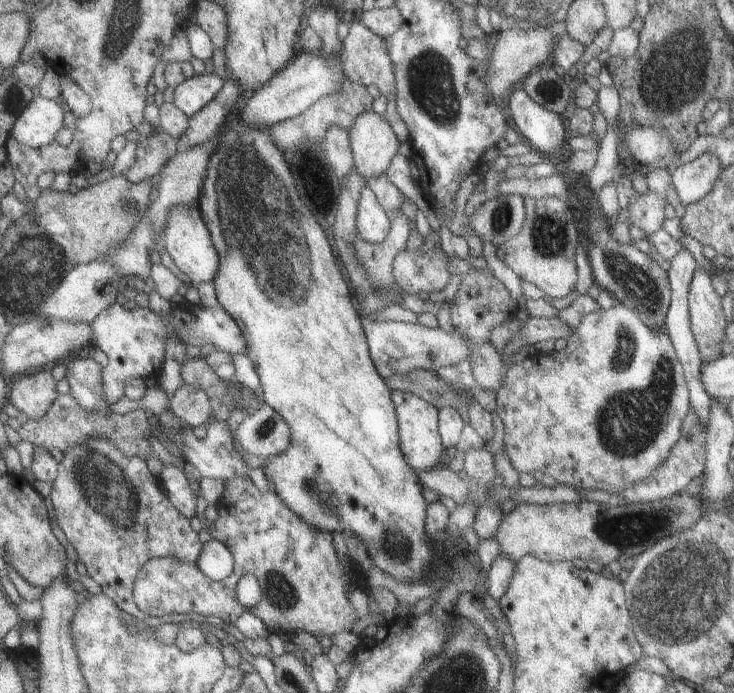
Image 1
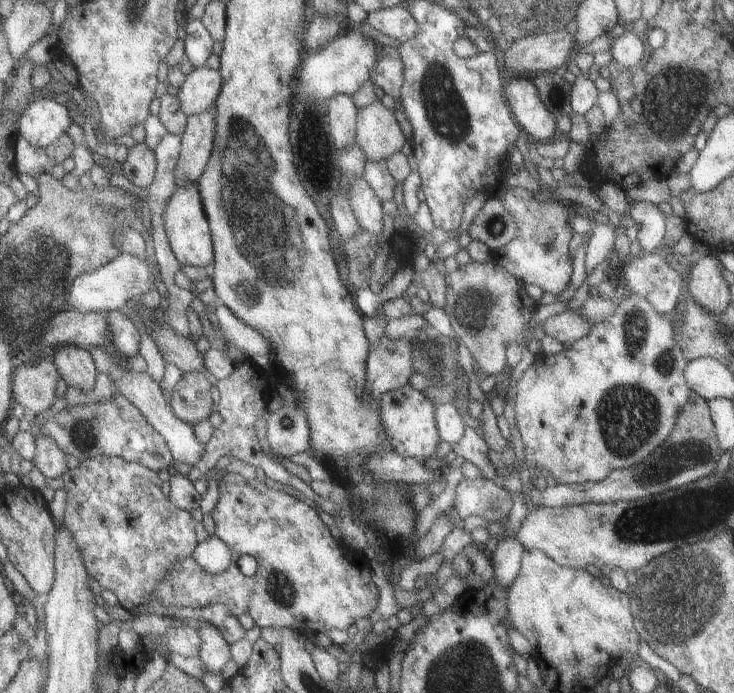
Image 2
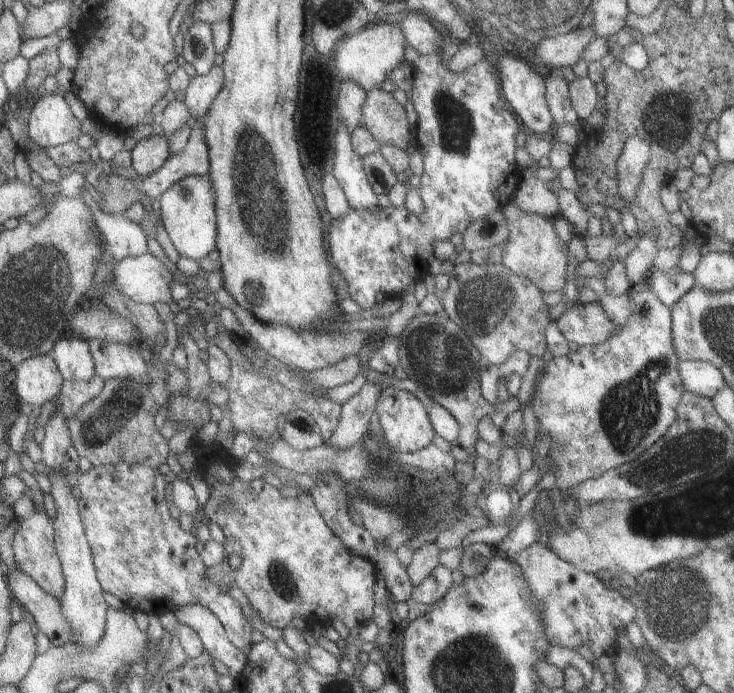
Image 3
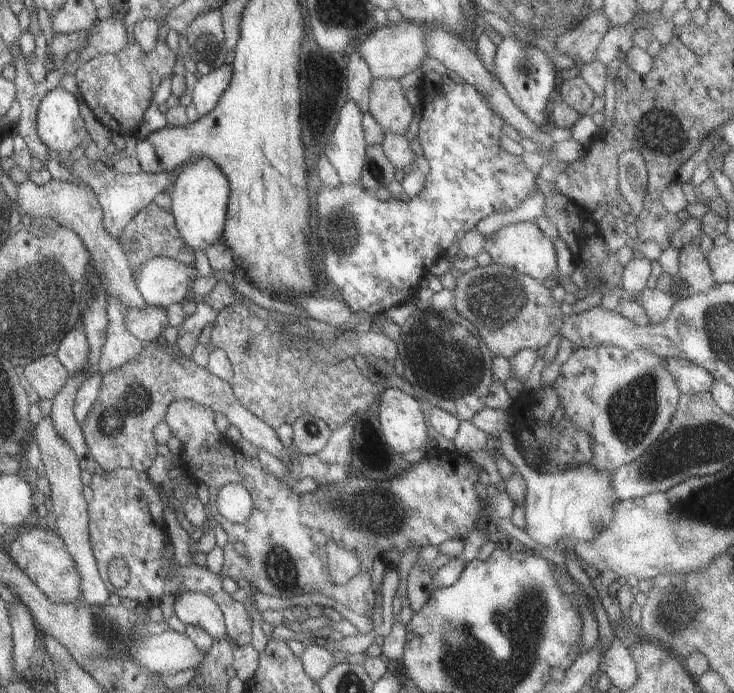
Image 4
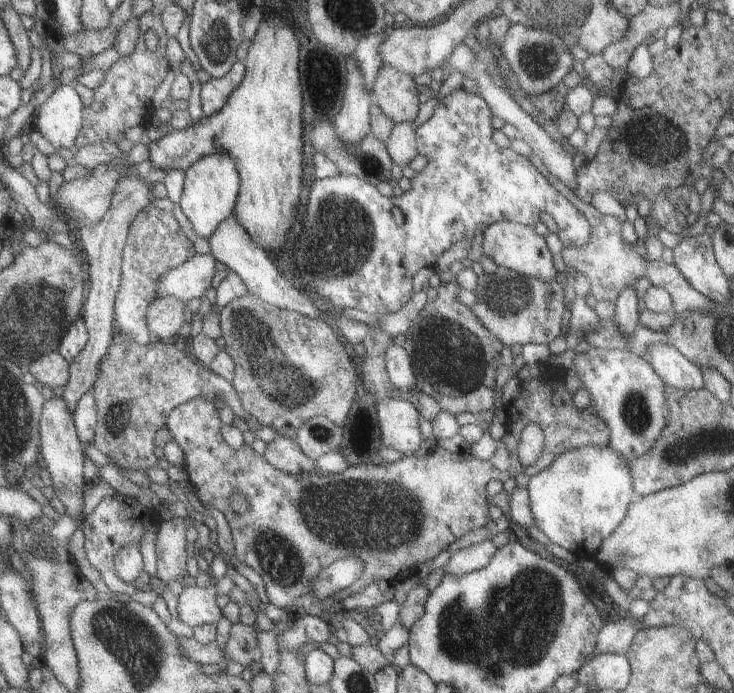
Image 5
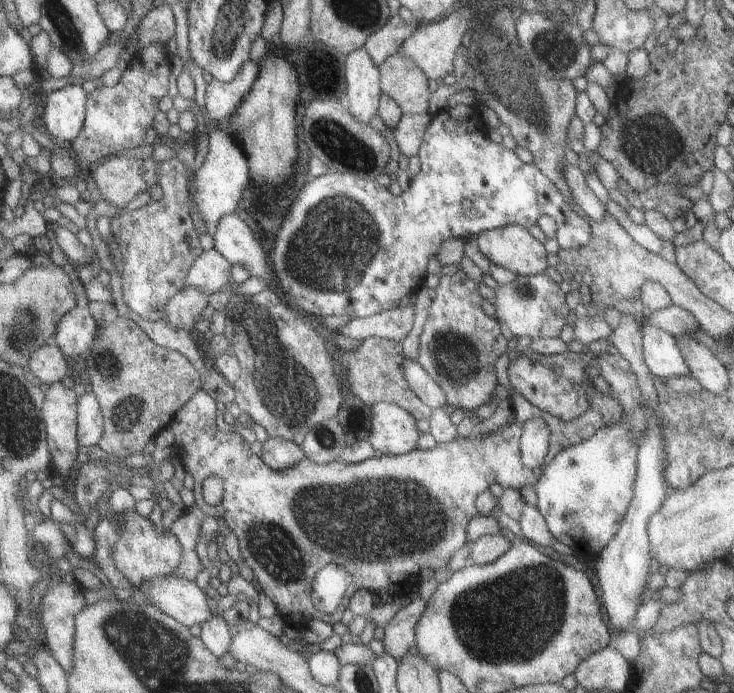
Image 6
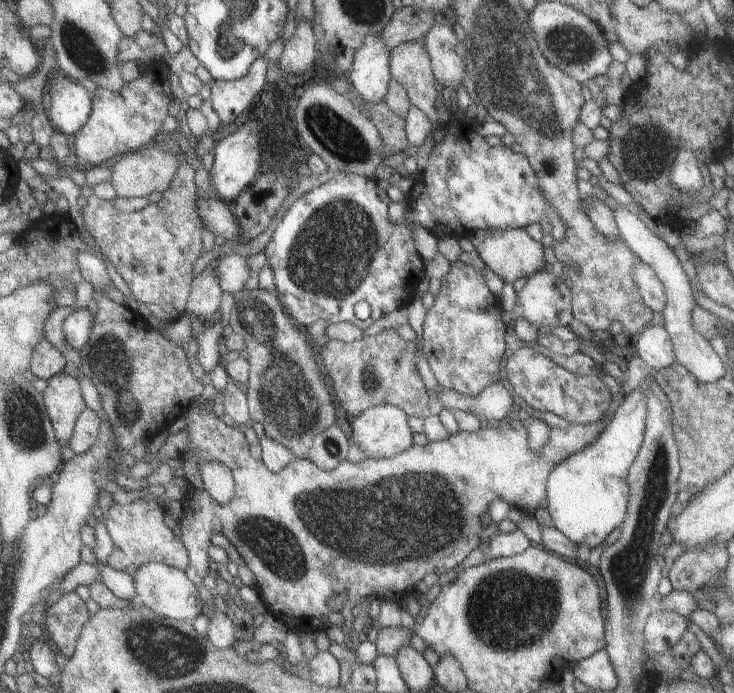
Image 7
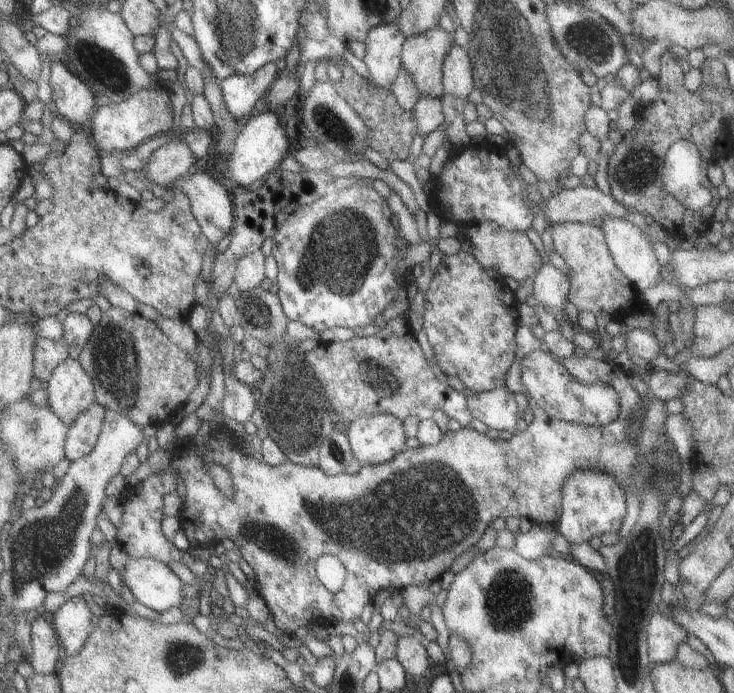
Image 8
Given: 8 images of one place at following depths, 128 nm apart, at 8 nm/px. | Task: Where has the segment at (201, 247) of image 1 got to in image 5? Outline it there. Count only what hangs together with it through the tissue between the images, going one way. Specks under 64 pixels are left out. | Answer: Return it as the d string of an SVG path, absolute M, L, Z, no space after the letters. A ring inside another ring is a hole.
M223 155L201 159L186 171L181 207L190 220L196 235L211 240L220 225L232 216L239 194L237 166Z

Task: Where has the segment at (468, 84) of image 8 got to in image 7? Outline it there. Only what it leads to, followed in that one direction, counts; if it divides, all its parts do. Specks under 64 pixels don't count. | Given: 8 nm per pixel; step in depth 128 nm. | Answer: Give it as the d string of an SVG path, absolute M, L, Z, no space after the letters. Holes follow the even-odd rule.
M436 20L423 37L423 48L430 60L431 70L439 87L456 90L463 82L463 68L468 67L455 52L457 36L450 24Z

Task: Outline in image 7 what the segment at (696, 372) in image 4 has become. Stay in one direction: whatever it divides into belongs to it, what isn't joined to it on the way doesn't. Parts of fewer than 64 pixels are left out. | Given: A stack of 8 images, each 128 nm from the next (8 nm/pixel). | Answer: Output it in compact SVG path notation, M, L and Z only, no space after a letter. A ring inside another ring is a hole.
M649 324L632 341L637 356L654 372L676 364L673 345L665 327Z

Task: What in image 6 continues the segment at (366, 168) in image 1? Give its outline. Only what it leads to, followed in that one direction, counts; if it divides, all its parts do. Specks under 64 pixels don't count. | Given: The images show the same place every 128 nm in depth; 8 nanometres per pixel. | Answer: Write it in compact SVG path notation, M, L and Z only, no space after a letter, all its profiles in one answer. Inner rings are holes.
M399 52L388 56L379 67L381 95L392 100L403 115L429 113L428 78L414 62L403 58Z

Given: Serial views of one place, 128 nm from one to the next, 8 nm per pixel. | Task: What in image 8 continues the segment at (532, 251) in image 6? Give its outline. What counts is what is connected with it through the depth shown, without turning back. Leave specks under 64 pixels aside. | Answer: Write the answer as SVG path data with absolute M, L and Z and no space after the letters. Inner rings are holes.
M494 222L472 224L468 241L474 259L483 267L495 270L502 280L514 279L518 283L525 282L543 266L541 256L525 231L508 231Z

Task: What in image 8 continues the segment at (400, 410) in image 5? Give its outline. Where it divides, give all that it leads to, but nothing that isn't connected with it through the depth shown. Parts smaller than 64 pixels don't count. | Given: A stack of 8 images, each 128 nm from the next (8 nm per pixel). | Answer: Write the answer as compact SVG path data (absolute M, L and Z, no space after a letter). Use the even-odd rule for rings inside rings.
M373 413L355 419L347 438L360 465L387 462L406 448L403 421L389 413Z

